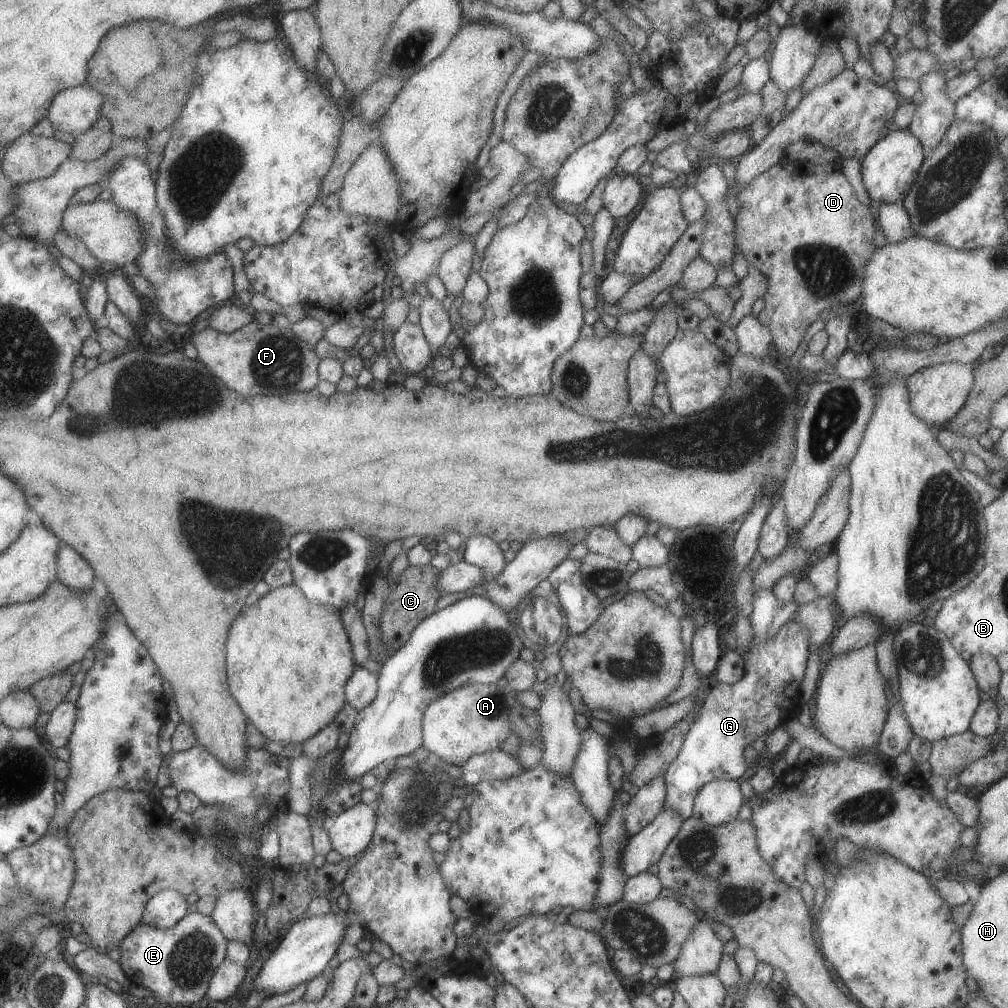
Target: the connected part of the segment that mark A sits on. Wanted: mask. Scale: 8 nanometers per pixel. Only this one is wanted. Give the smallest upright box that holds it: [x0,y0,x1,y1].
[422,683,519,767]

